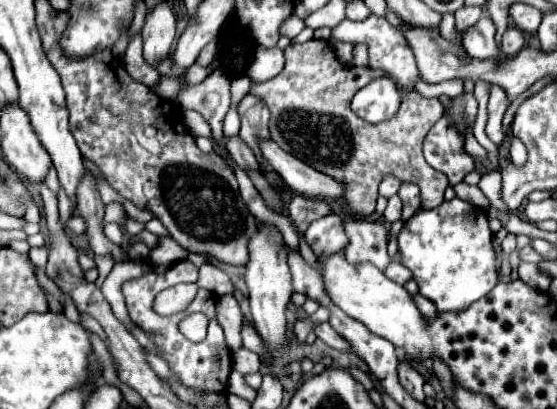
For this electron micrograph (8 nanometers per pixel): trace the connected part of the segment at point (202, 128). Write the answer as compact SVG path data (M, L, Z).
M192 110L184 111L183 123L187 131L192 135L207 137L211 139L214 144L217 142L213 138L209 124L198 112Z

